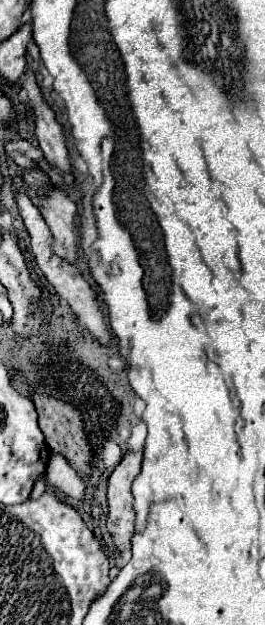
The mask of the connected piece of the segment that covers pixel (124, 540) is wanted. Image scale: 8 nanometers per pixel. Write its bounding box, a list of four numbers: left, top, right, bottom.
[108,449,142,549]

